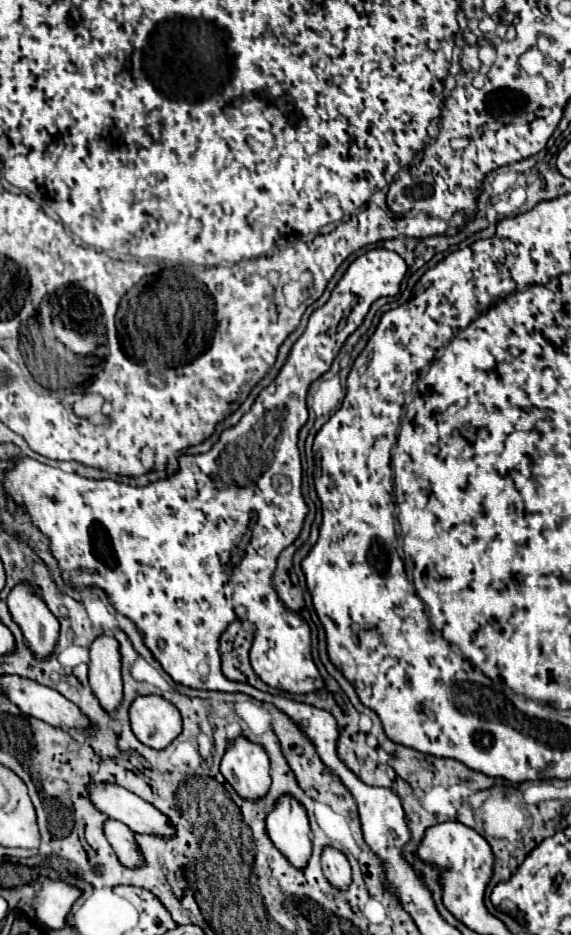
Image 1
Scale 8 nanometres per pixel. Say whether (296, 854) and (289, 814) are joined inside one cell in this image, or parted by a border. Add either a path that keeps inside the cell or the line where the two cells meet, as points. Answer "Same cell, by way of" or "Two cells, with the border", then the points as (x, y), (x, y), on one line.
Same cell, by way of (290, 834)

